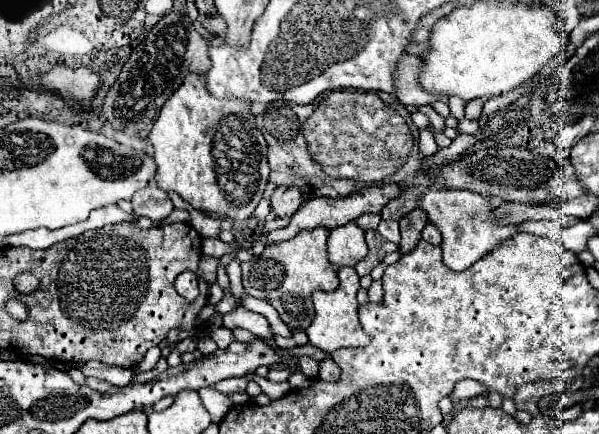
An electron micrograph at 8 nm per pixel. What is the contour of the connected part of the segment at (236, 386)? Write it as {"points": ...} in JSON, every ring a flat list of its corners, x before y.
{"points":[[245,374,245,376,241,376,241,378,227,378,225,382,217,382,217,386,211,386,213,390,219,390,219,392,223,392,223,394,231,394,231,392,245,392,245,388,247,388,247,382,251,382,251,380,255,380,257,376,253,376,253,374]]}

